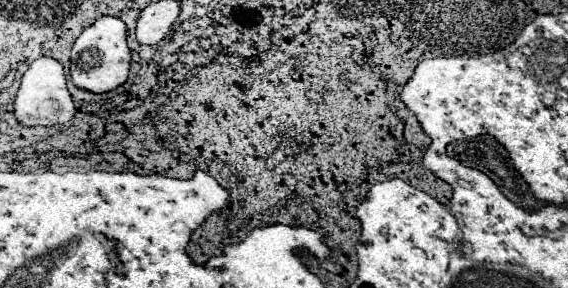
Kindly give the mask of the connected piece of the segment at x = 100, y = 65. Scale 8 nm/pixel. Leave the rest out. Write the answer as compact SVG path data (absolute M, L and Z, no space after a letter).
M101 16L81 32L71 50L71 80L89 92L109 92L127 80L131 50L127 46L127 24L117 16Z

